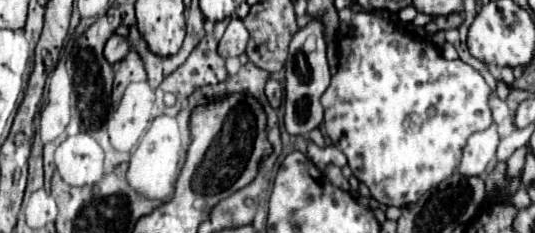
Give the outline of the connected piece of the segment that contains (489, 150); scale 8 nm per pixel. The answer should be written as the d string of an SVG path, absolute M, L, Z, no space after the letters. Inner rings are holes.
M493 123L485 131L477 131L469 137L465 149L463 149L463 159L459 165L459 173L465 177L473 175L483 175L485 169L495 161L495 151L499 145L499 133L497 125Z

